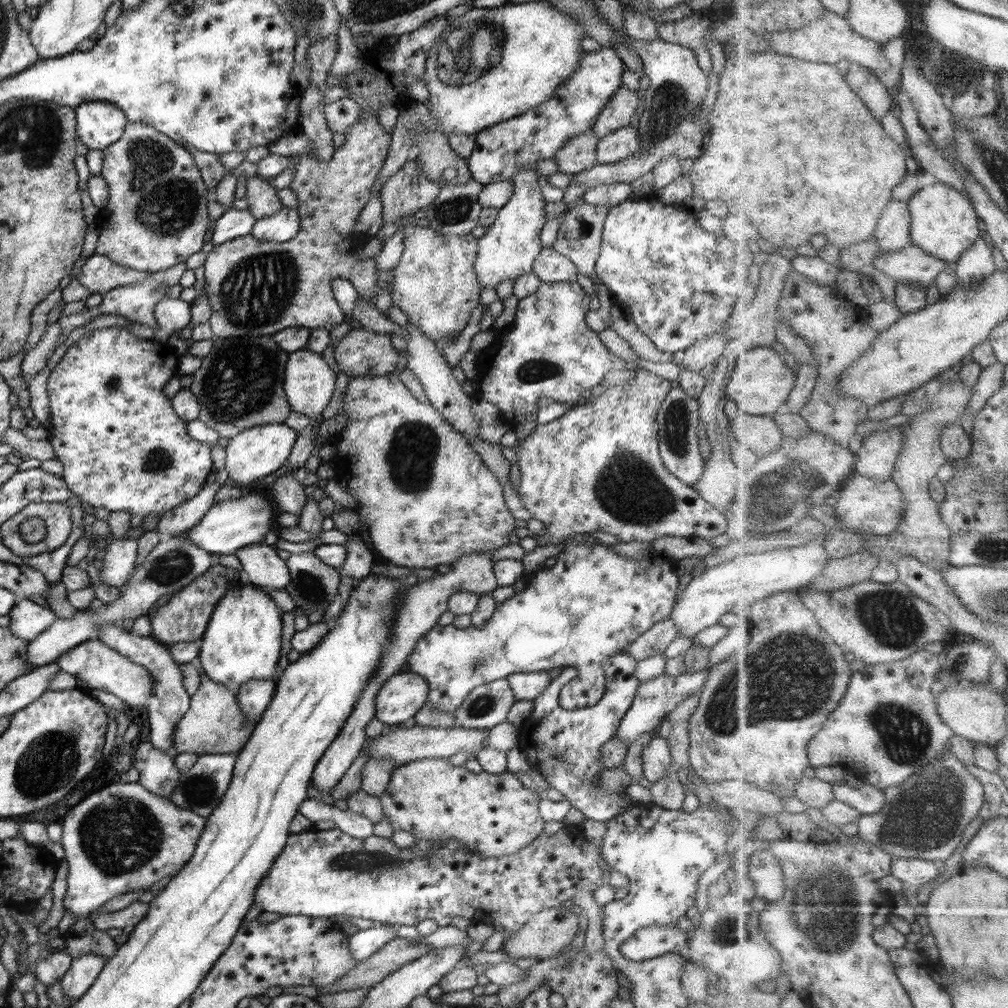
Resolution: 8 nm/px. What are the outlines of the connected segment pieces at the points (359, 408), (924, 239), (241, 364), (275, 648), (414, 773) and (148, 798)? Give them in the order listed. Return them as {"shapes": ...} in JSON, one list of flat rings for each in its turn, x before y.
{"shapes":[[[389,373,384,376,368,374,349,378,339,412,346,412,348,419,344,428,338,432,338,437,335,438,337,461,333,464,335,468,343,469,347,472,347,490,358,500,360,505,360,508,356,510,360,517,360,524,362,522,367,524,373,548,380,557,398,566,406,566,415,570,419,568,434,569,439,564,452,564,464,554,478,551,494,551,510,543,510,532,517,528,516,520,506,506,502,495,503,486,498,481,498,478,485,466,481,456,475,452,466,438,458,431,455,431,452,425,430,403,422,404,408,390,408,387,403,382,400,382,398,376]],[[948,184,921,187,909,202,913,215,914,244,924,248,929,254,956,264,981,240,980,226,983,220,980,220,981,216,973,205,972,198]],[[271,336,256,337,214,337,210,354,201,358,200,368,193,374,189,389,200,404,198,420,216,430,222,438,234,438,242,430,262,426,262,424,282,424,288,418,291,408,283,388,285,364,289,352,282,350]],[[241,579,218,600,212,611,200,639,201,670,213,682,224,686,269,680,273,678,281,656,282,639,282,614,269,591]],[[424,758,396,766,386,791,379,797,386,820,393,830,412,832,414,840,458,840,458,850,474,852,482,858,500,858,526,848,544,831,545,822,539,812,543,795,529,790,513,772,474,774,464,766,454,766,444,758]],[[139,783,110,784,83,798,62,820,60,844,68,862,64,908,77,919,99,910,111,898,149,888,165,876,174,876,192,858,206,819,190,810,182,810,170,799,153,794]]]}

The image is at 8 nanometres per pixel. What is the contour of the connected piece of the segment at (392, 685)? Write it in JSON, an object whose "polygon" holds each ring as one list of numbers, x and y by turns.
{"polygon":[[412,672,392,676,380,688,375,718,387,726,396,726,415,718,429,698,429,685]]}

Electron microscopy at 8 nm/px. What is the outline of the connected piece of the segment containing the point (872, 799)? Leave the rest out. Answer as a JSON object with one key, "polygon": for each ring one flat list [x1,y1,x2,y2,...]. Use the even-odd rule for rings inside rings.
{"polygon":[[847,782,835,784,837,799,858,808,863,814,876,814,886,807,887,793,873,785,864,783,860,788,854,788]]}

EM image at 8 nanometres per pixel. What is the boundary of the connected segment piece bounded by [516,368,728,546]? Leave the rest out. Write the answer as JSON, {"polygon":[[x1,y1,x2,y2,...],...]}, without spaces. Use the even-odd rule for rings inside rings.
{"polygon":[[636,368,636,375,634,379,624,384,616,384,612,386,596,399,589,400,586,405,580,405,567,410,559,418,552,420,546,424,538,423,536,429,526,438,520,439,516,443,517,463,520,470,520,485,518,486,518,494,521,500,522,506,532,514,532,518,540,520,544,523,544,532,542,534,532,534,532,537,546,538,546,545,560,544,564,538,572,536,572,534,589,534,594,532,608,532,608,534,614,534,620,540,620,542,634,542,639,540,640,542,652,542,656,538,662,536,678,536,678,537,693,537,699,536,700,538,711,539,714,536,718,537,721,541,727,541,728,537,728,522,716,507,706,502,705,498,700,497,698,491,686,483,680,481,672,474,663,464,660,448,658,442,658,424,657,416,660,405,666,399,666,395,672,389,672,381,666,380,656,374,648,372,646,369],[624,464,630,466,630,470,620,470]]}

